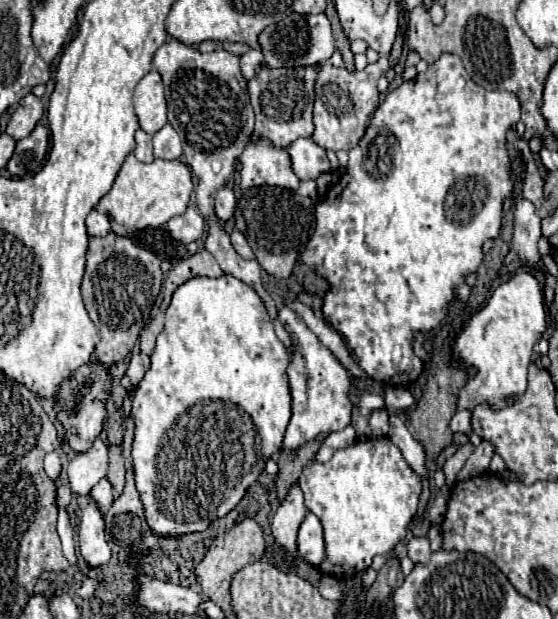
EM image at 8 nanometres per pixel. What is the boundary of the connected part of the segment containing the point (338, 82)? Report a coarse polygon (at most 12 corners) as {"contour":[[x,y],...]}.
{"contour":[[387,58],[319,66],[313,140],[351,150],[379,106]]}

